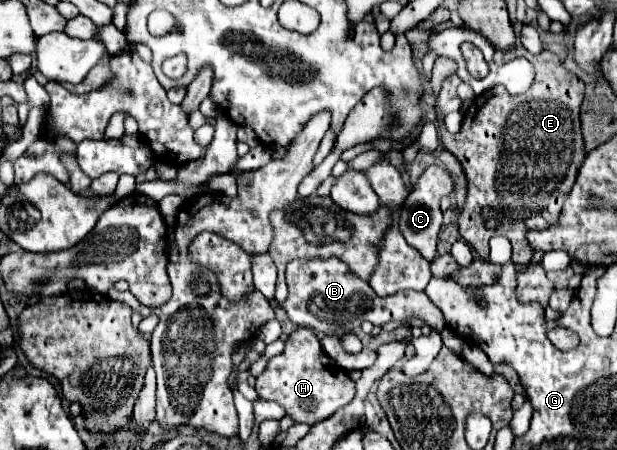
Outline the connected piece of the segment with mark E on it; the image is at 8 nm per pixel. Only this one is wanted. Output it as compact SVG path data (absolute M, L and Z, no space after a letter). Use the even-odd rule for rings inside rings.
M515 48L515 58L517 56L525 56L529 62L533 62L533 66L535 66L535 72L537 72L537 76L535 76L535 82L533 82L533 86L531 86L531 90L529 92L525 92L525 94L519 94L519 100L515 100L515 96L511 96L511 94L507 94L507 90L503 88L503 86L495 86L495 88L491 88L491 90L487 90L487 92L483 92L483 94L479 94L475 100L473 100L473 104L467 108L467 112L465 112L465 118L463 118L463 124L461 124L461 130L457 132L457 134L451 134L451 132L447 132L447 128L445 128L445 124L443 124L443 118L439 116L439 134L441 134L441 142L445 144L445 148L449 150L449 152L453 152L455 156L457 156L457 160L463 164L463 170L465 170L465 174L467 174L467 180L469 180L469 192L467 192L467 200L465 200L465 208L461 210L461 214L459 214L459 232L461 232L461 236L473 246L473 250L481 256L481 258L487 258L489 256L489 240L493 238L493 236L505 236L505 238L509 238L511 240L511 244L513 244L513 262L515 264L523 264L523 266L527 266L529 262L531 262L531 256L533 256L533 250L531 250L531 246L529 246L529 242L527 242L527 232L529 230L547 230L547 228L551 228L553 224L557 224L557 220L559 220L559 212L561 212L561 206L563 206L563 202L567 200L567 194L571 192L571 188L573 188L573 184L575 184L575 178L577 178L577 170L579 170L579 166L583 164L583 158L585 158L585 144L583 144L583 132L581 132L581 102L583 102L583 92L585 92L585 84L573 74L573 72L569 72L563 64L561 64L561 60L555 56L555 54L551 54L551 52L547 52L547 50L543 50L541 54L537 54L537 56L533 56L531 52L527 52L525 48ZM505 124L507 126L515 126L515 130L503 130L505 128Z

